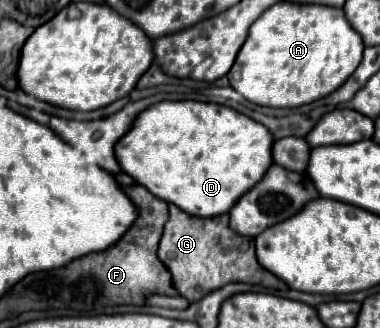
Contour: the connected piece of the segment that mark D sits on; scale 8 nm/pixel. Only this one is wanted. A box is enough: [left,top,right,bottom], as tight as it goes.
[115,100,273,218]

